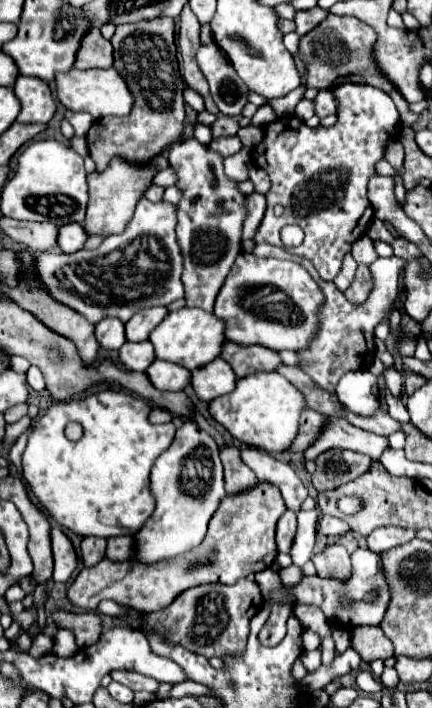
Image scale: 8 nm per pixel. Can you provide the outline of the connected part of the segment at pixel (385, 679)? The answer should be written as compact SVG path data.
M386 667L384 673L382 673L382 677L380 677L380 681L382 681L382 687L384 687L384 689L396 689L398 683L400 683L398 673L396 673L394 667Z

